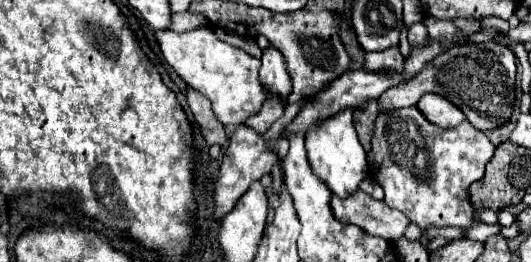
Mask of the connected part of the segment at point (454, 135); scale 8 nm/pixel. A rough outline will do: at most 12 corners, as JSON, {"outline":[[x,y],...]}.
{"outline":[[378,115],[368,165],[422,231],[486,241],[468,187],[496,147],[468,121]]}

